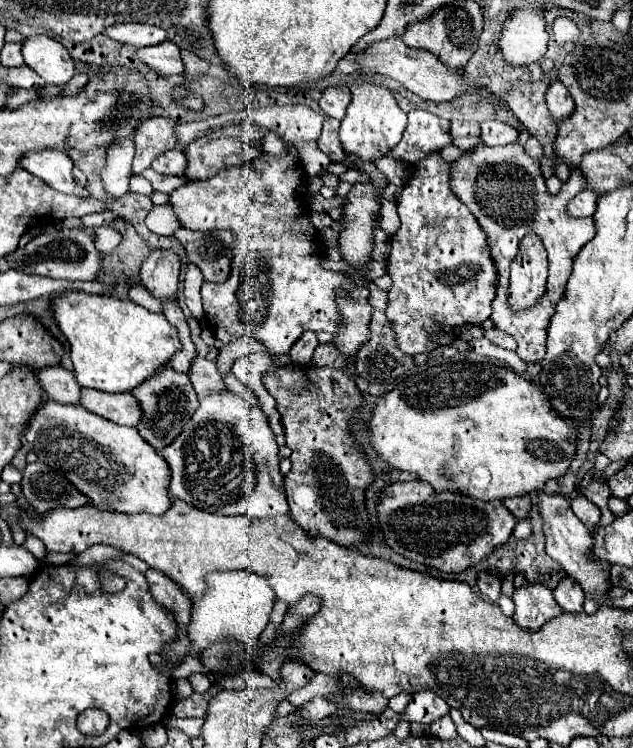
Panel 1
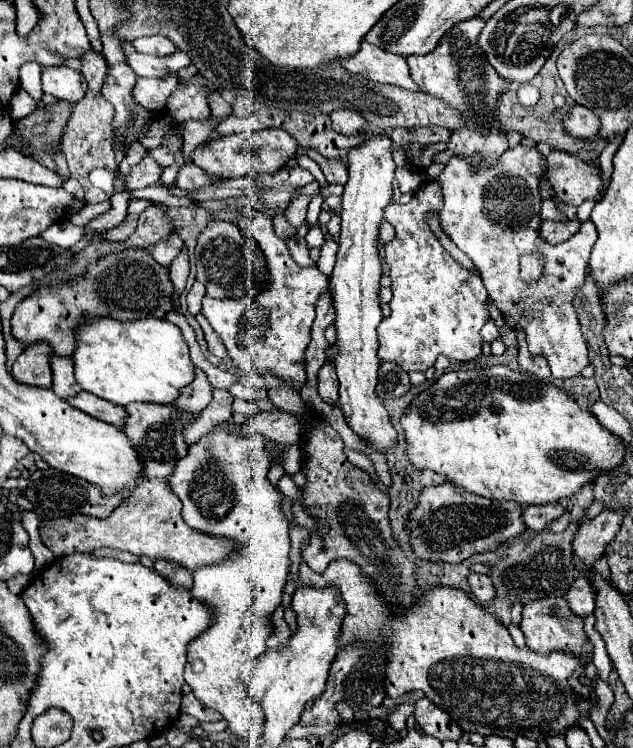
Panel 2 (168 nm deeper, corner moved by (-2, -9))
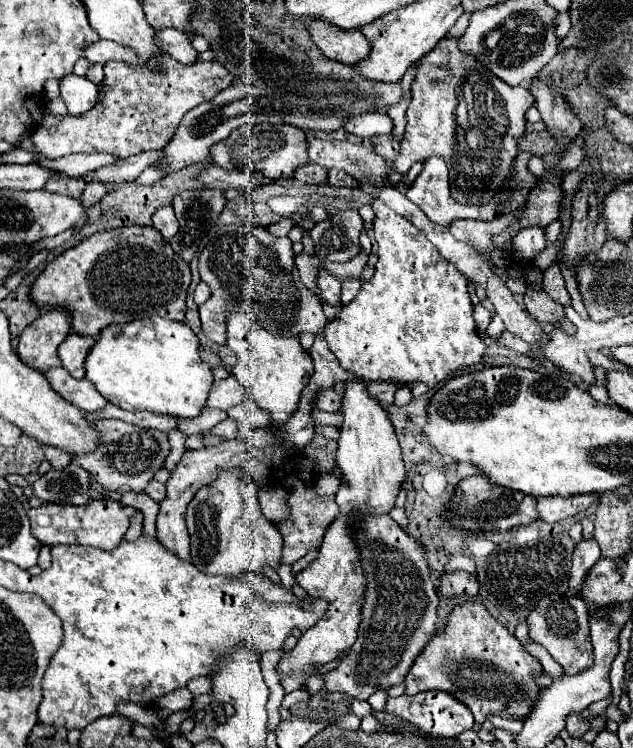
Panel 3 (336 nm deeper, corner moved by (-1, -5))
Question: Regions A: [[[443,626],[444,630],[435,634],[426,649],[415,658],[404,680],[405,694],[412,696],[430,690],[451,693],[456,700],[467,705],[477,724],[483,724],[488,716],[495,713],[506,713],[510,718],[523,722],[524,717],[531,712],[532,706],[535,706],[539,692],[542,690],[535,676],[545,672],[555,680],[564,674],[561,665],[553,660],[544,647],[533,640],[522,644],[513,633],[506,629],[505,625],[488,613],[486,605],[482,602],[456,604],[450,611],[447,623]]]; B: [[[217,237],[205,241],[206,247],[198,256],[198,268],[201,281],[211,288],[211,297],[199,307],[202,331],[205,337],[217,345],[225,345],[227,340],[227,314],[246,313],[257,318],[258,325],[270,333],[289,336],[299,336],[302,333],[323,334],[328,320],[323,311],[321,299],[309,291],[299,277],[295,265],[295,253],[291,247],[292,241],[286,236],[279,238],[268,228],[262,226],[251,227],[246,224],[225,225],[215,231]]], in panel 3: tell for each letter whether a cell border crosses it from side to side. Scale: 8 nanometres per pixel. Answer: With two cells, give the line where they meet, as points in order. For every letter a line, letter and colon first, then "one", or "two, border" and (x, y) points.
A: two, border (524, 644), (524, 648), (538, 660), (544, 671)
B: one

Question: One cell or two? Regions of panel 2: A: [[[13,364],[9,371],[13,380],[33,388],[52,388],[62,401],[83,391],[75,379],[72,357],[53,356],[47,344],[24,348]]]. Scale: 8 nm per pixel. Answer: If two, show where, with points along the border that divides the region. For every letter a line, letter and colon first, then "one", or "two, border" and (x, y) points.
A: two, border (52, 355), (49, 358), (51, 387)

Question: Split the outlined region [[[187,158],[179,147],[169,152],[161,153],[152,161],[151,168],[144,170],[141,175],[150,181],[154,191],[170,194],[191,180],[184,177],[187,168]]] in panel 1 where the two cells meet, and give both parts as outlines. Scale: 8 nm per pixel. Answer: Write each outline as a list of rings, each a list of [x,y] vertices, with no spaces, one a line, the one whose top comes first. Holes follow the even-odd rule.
[[[179,147],[169,152],[161,153],[152,161],[151,169],[162,175],[182,176],[187,168],[187,158]]]
[[[151,168],[144,170],[141,175],[146,178],[146,180],[150,181],[150,184],[154,187],[154,191],[162,192],[168,195],[174,192],[175,189],[191,183],[191,180],[184,177],[184,175],[162,175]]]

